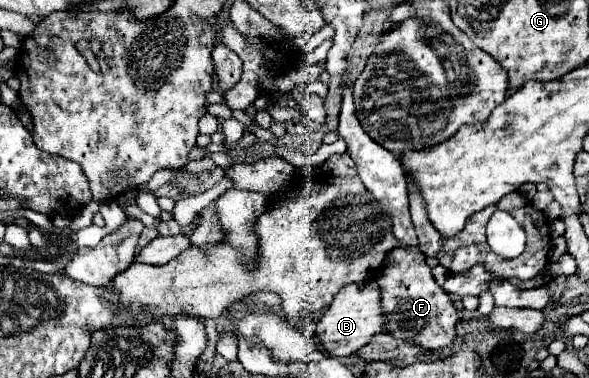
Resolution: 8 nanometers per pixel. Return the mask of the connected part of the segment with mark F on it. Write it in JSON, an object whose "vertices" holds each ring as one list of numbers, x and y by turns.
{"vertices":[[400,247,392,249,380,269,378,285,382,285,380,309,386,319,386,329,392,337,406,339,408,343,426,351,448,347,454,341,458,311,450,295,444,293,444,289,434,281,430,267,424,261,424,253,404,251]]}

